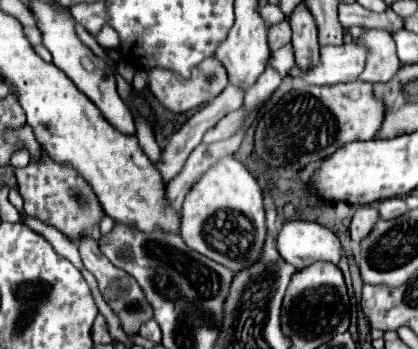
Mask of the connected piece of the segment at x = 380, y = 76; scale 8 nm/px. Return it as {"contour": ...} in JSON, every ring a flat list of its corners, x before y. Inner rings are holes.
{"contour":[[370,29,360,37,360,43,368,43,368,47,372,47,372,55,368,55,368,63,360,79,370,83,388,83,402,67,396,47,390,43,390,33]]}

